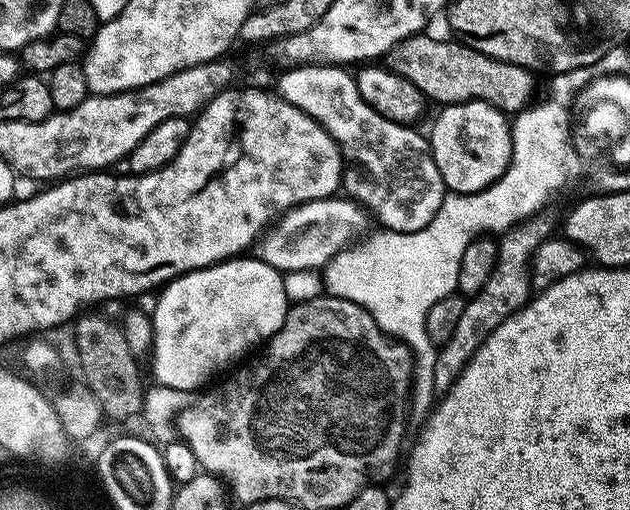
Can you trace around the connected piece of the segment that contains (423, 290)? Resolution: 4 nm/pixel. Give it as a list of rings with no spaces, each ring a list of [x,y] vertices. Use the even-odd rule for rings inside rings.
[[[563,72],[562,74],[554,74],[548,79],[549,87],[545,90],[545,99],[542,102],[534,101],[532,104],[525,107],[524,110],[518,111],[516,116],[512,119],[511,129],[513,132],[513,160],[503,172],[503,176],[499,180],[495,180],[487,187],[486,190],[480,190],[474,194],[454,194],[452,192],[446,193],[443,204],[439,208],[439,212],[435,212],[435,220],[431,220],[431,224],[427,224],[427,228],[423,228],[419,232],[407,232],[400,234],[394,230],[385,230],[381,234],[373,235],[363,246],[362,244],[355,244],[349,249],[337,254],[330,260],[330,262],[323,267],[323,277],[325,280],[326,291],[332,297],[340,298],[342,303],[360,306],[362,311],[367,312],[373,317],[373,322],[385,334],[390,334],[393,338],[402,338],[411,349],[417,353],[417,367],[413,370],[413,394],[411,390],[411,418],[417,421],[417,424],[424,423],[428,419],[434,405],[435,405],[435,391],[433,385],[435,384],[435,360],[437,359],[438,347],[433,345],[431,336],[427,334],[427,312],[431,312],[431,304],[435,304],[435,300],[439,300],[443,296],[454,293],[457,290],[457,281],[459,280],[459,264],[463,260],[463,252],[467,252],[467,244],[471,244],[474,238],[482,236],[497,236],[506,230],[513,229],[518,223],[524,222],[536,215],[549,202],[549,197],[552,196],[556,190],[561,190],[564,186],[569,186],[581,174],[581,158],[582,155],[573,147],[571,141],[571,118],[569,122],[569,105],[575,102],[575,90],[573,94],[573,80],[575,80],[574,72]]]

